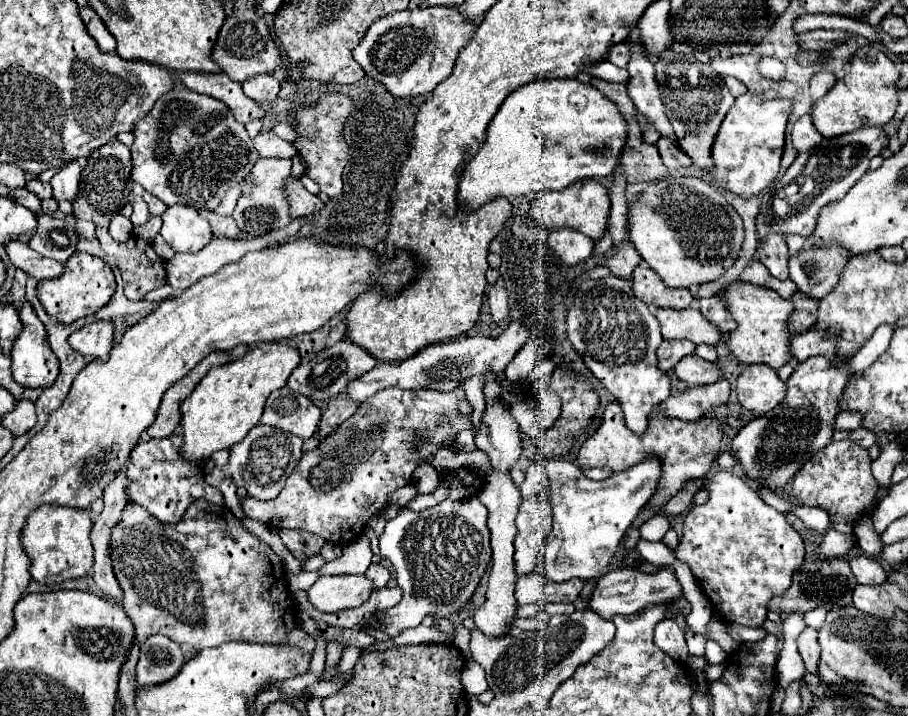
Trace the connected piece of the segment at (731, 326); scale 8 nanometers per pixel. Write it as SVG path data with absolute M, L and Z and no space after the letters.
M714 295L714 297L708 297L708 299L698 299L696 307L700 309L700 313L706 315L706 319L716 323L720 327L720 331L732 333L736 329L736 321L732 319L726 303L720 297Z

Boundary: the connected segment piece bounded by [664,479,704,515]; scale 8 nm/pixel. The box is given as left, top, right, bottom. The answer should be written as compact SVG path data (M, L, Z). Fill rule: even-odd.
M692 479L688 481L668 503L666 503L666 515L680 515L688 509L688 505L692 503L692 497L696 495L696 491L702 489L702 483L704 479Z

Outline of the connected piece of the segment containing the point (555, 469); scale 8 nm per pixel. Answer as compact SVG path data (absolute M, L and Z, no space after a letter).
M654 457L644 459L626 471L612 473L608 479L592 481L572 461L548 459L546 471L550 477L548 503L552 505L552 531L544 545L544 573L552 581L568 581L574 577L594 579L614 557L626 529L646 507L662 477L662 467Z

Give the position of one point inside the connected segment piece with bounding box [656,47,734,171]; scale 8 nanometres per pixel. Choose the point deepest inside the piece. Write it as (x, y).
(696, 99)

